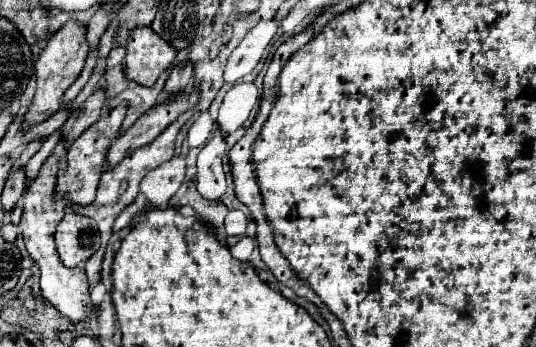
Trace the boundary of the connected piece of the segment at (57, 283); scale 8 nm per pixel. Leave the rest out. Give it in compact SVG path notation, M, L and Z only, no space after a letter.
M60 140L56 144L56 148L52 150L52 154L46 158L46 162L42 164L38 176L34 180L28 182L26 192L24 192L24 212L18 224L20 234L24 236L24 244L28 254L32 256L34 262L38 262L40 266L40 290L42 296L46 300L50 300L54 304L54 308L58 312L62 312L66 318L70 318L72 322L78 320L86 320L86 306L90 304L90 296L88 296L88 280L84 270L72 270L66 268L58 254L56 254L56 246L54 246L54 230L58 226L58 222L62 220L64 208L66 208L66 198L54 198L54 182L58 178L58 170L66 164L66 144Z

